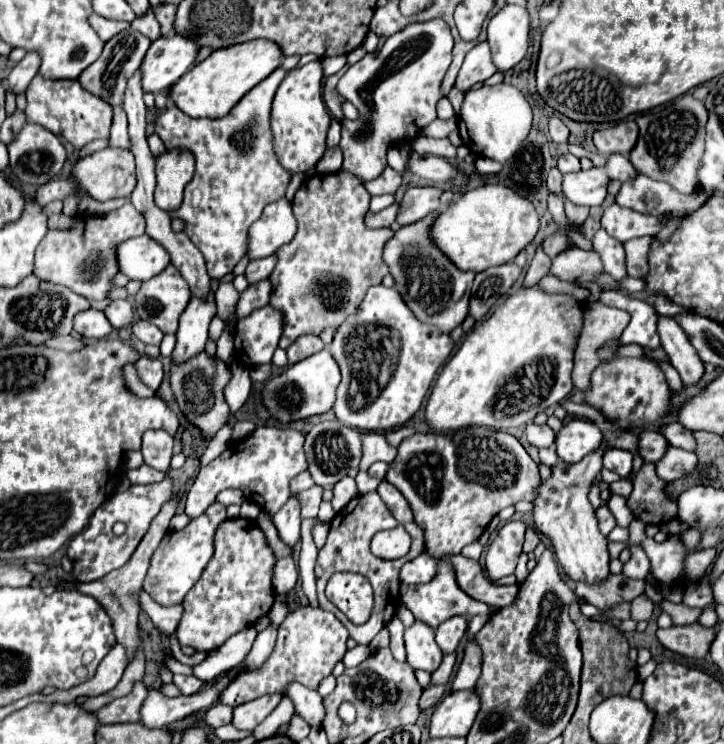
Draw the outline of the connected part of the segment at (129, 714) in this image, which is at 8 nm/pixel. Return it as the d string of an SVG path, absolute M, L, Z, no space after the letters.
M138 682L128 696L116 698L108 706L96 712L100 724L116 724L116 722L140 722L140 706L148 696L148 688Z

